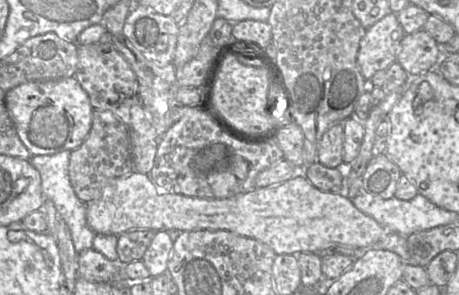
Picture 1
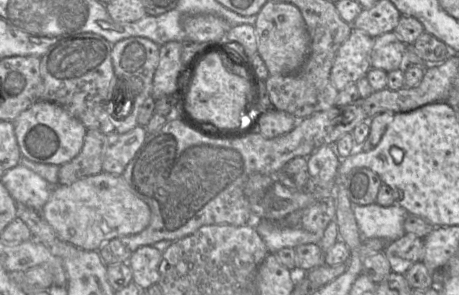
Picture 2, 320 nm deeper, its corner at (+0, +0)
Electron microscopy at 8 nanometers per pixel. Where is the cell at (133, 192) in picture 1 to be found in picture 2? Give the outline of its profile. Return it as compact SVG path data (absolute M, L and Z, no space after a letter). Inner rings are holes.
M107 172L70 185L54 186L39 213L61 240L86 251L99 251L104 243L115 238L138 234L151 219L149 206L132 191L123 176Z

